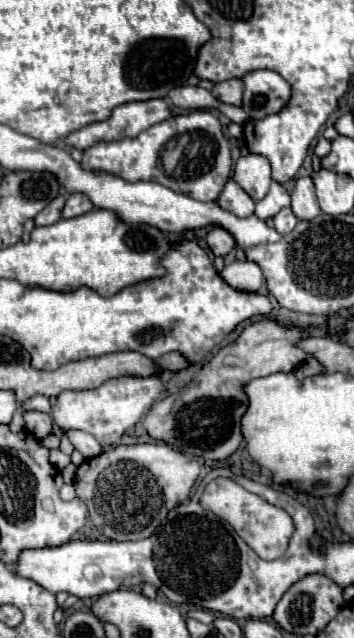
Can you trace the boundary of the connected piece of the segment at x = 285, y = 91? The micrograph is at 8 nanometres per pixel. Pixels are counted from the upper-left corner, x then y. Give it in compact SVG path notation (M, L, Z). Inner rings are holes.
M256 70L248 72L244 78L244 104L248 108L250 118L260 120L270 114L278 114L288 106L292 98L290 84L272 70Z

